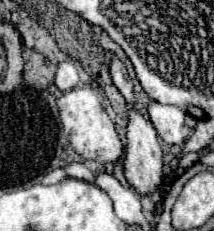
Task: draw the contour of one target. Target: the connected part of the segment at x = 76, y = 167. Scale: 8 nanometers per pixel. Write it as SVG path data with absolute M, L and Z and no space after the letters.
M73 162L65 165L64 170L69 177L84 180L93 183L95 175L93 175L82 163Z

